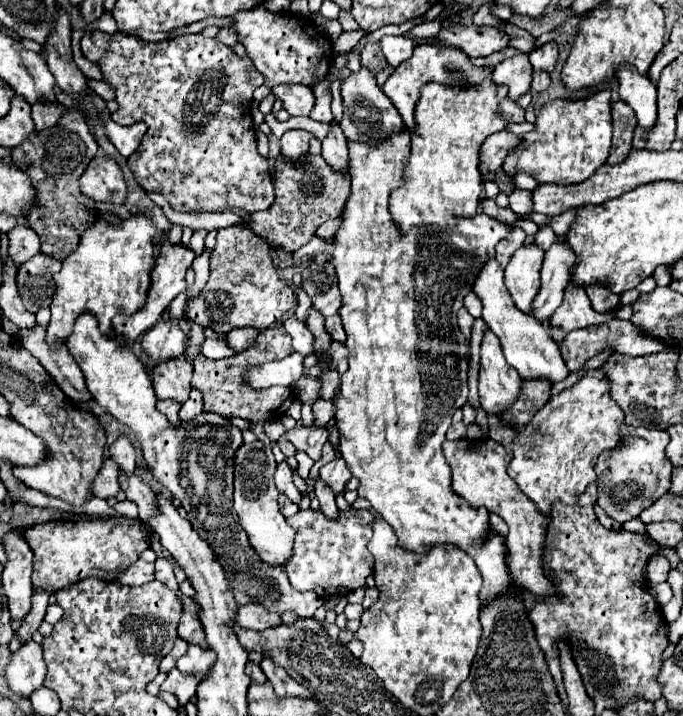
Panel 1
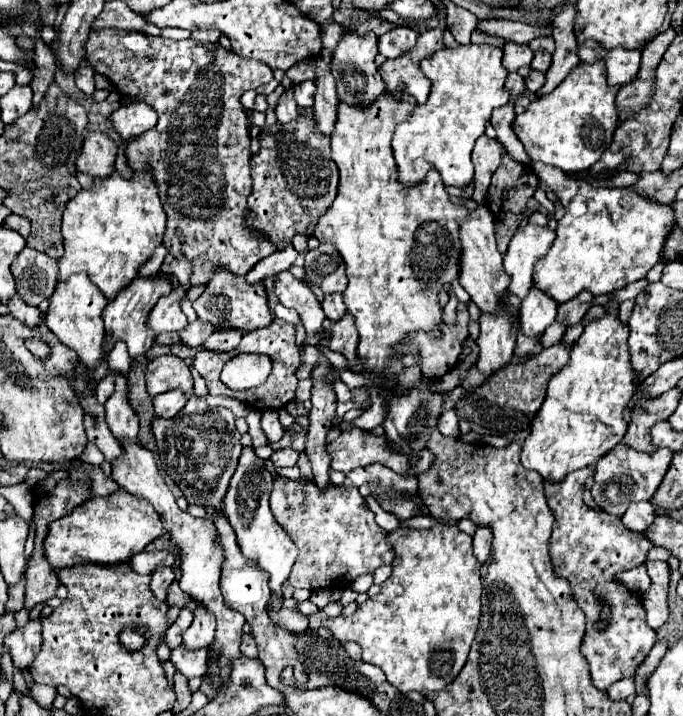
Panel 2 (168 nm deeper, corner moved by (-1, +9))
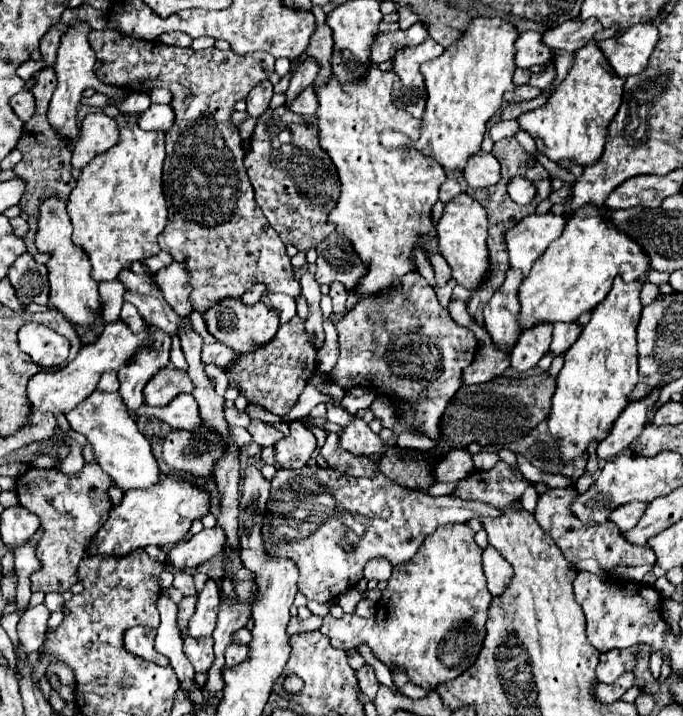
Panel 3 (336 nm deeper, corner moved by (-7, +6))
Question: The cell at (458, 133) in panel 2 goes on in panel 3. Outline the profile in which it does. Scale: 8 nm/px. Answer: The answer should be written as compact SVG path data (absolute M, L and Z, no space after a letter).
M475 17L461 39L443 55L421 65L427 101L421 117L421 137L413 143L423 155L433 155L445 169L463 169L465 161L479 151L485 123L503 103L503 93L515 89L515 39L517 29L501 17Z

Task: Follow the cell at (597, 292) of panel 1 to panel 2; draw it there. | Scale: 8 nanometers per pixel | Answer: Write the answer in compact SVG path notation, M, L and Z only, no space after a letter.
M583 290L583 292L577 294L571 302L567 302L567 304L559 304L557 318L559 318L561 322L565 322L567 326L577 324L577 322L583 318L583 314L591 308L593 298L595 298L595 296L593 296L589 290Z

